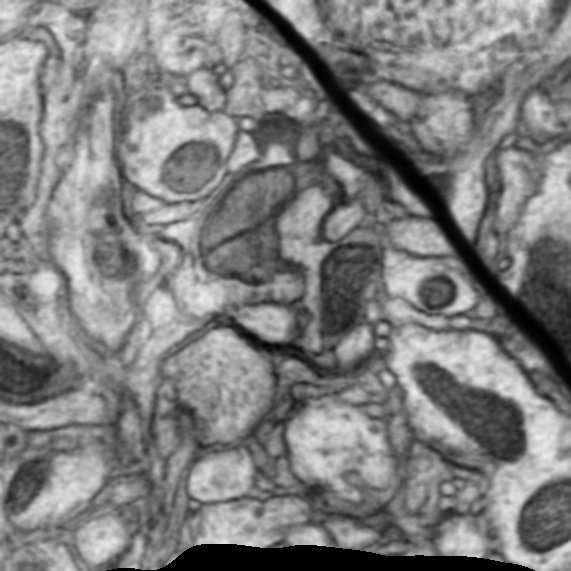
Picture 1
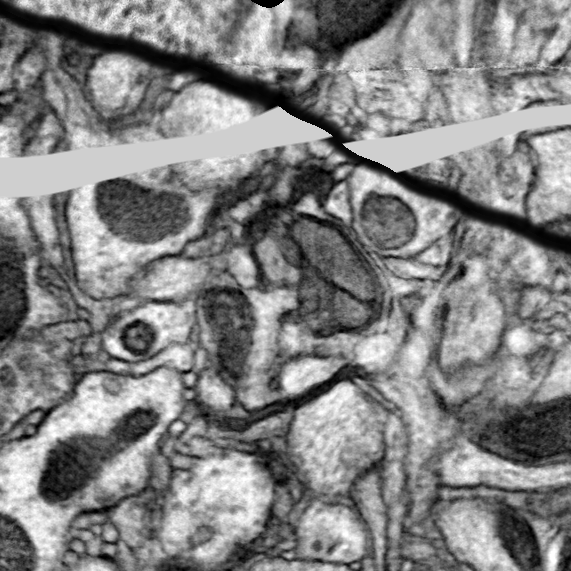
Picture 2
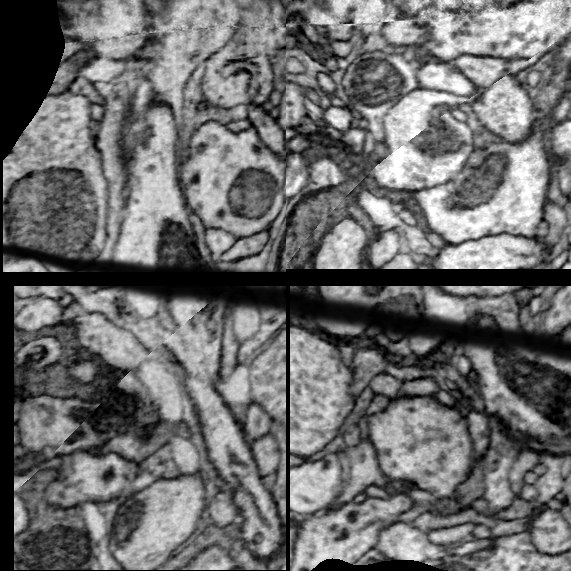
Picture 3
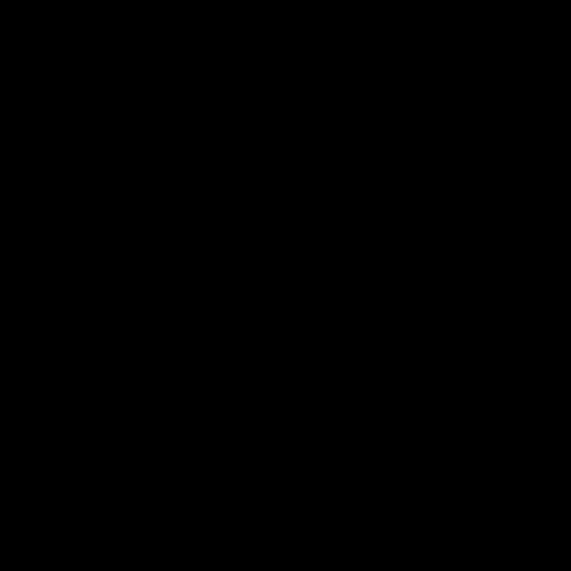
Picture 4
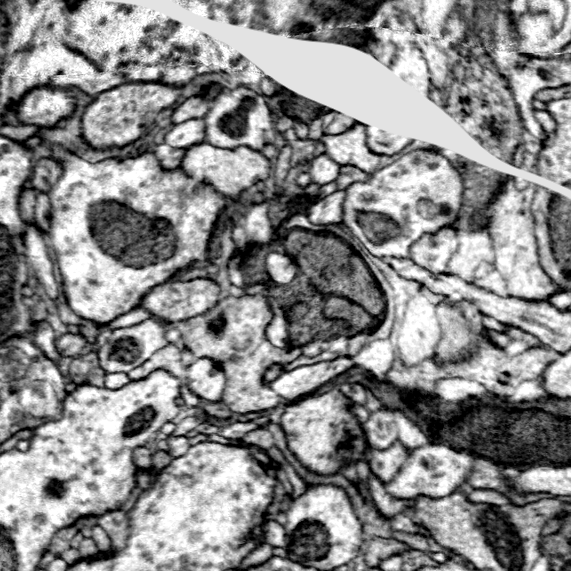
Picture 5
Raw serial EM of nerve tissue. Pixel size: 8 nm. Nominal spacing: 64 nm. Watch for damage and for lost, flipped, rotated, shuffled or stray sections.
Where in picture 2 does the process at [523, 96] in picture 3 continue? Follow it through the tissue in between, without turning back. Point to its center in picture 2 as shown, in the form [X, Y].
[118, 81]

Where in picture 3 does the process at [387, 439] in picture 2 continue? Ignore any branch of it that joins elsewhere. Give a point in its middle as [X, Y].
[257, 422]

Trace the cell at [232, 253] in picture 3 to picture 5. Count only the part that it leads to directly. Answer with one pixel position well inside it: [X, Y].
[559, 330]

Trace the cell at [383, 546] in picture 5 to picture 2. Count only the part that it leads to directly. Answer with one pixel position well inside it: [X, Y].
[412, 548]

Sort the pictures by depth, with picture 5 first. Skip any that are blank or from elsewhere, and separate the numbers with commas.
5, 2, 1, 3

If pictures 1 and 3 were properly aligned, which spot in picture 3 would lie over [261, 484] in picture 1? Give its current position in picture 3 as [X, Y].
[351, 486]

